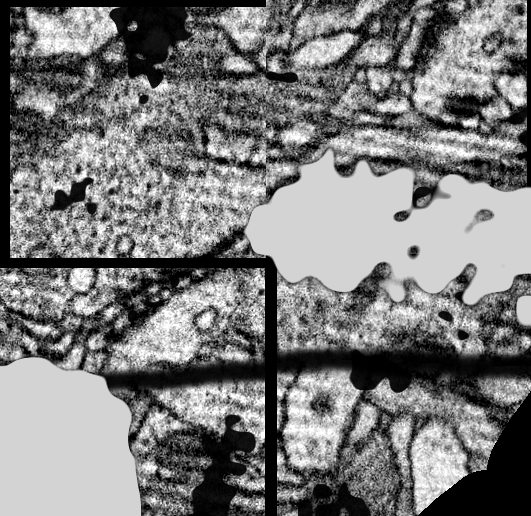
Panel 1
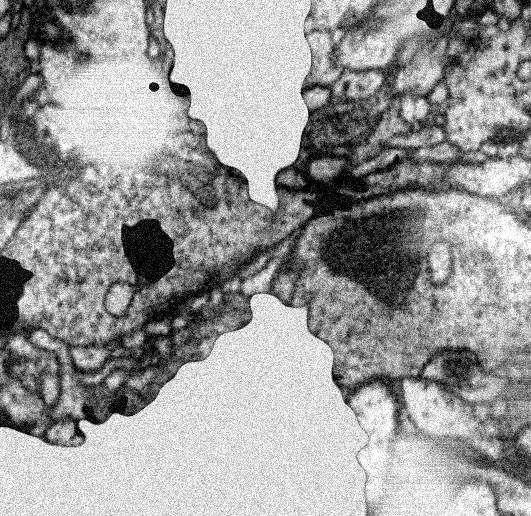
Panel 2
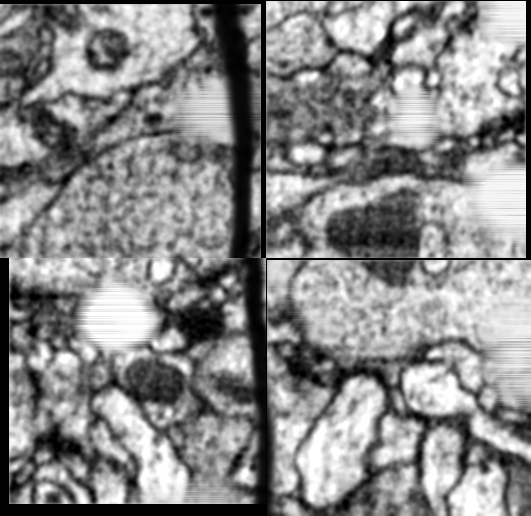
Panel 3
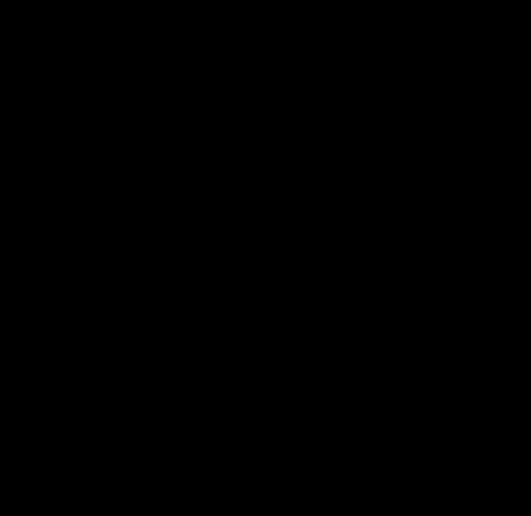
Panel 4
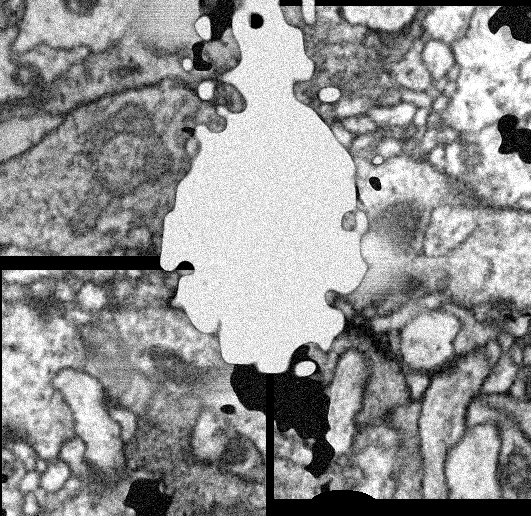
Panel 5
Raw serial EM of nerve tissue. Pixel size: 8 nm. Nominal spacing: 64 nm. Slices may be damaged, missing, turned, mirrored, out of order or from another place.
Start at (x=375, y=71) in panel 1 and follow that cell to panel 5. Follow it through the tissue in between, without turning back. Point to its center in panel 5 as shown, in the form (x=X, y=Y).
(x=439, y=58)

